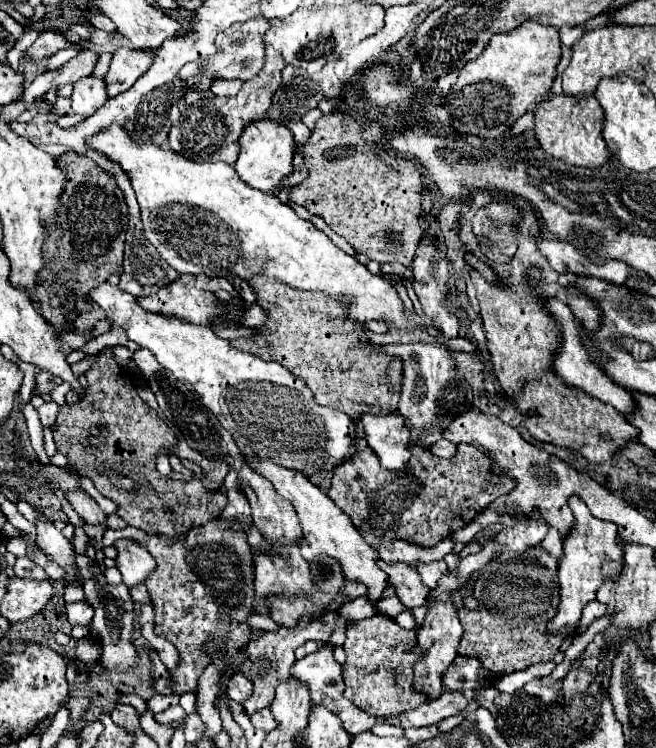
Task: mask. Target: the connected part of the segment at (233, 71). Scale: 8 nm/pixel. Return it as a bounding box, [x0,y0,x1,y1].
[180,18,268,94]

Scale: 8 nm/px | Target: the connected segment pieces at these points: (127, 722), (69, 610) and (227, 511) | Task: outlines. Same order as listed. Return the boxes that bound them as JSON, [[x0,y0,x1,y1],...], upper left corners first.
[[112,704,140,730],[66,602,92,626],[222,470,252,530]]

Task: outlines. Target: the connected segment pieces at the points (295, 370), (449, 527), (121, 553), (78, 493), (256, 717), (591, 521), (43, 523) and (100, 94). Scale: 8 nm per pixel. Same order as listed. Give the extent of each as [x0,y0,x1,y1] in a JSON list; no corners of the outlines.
[[240,274,402,422],[328,440,516,546],[114,538,156,588],[66,490,106,524],[250,708,276,732],[548,496,622,634],[36,510,78,582],[70,74,108,116]]

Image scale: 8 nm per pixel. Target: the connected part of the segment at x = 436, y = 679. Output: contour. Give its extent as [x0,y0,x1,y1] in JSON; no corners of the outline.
[414,540,502,700]

